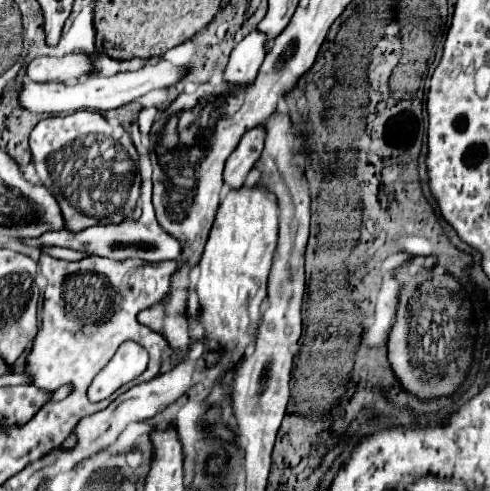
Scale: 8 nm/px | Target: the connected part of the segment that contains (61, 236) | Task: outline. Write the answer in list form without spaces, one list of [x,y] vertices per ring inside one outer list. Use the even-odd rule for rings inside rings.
[[[143,179],[141,185],[140,203],[142,206],[142,215],[133,221],[133,219],[123,219],[123,223],[117,225],[95,225],[95,227],[87,227],[83,231],[77,231],[75,235],[71,235],[71,231],[67,229],[59,229],[59,231],[47,231],[35,239],[21,239],[21,243],[31,245],[35,249],[41,247],[65,247],[65,249],[73,249],[73,251],[83,251],[87,255],[97,255],[97,257],[107,257],[107,259],[115,259],[115,261],[123,261],[123,259],[143,259],[143,261],[163,261],[163,259],[177,259],[181,255],[181,243],[177,239],[173,239],[171,235],[167,235],[159,223],[155,221],[155,211],[152,204],[152,181],[151,179]]]

